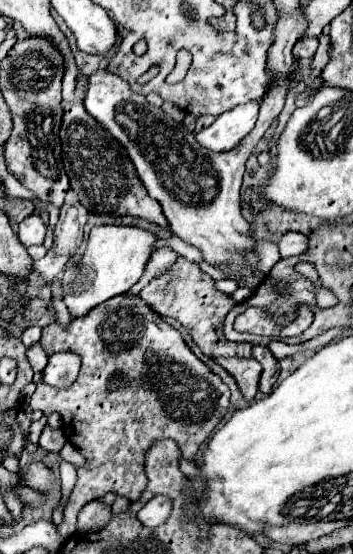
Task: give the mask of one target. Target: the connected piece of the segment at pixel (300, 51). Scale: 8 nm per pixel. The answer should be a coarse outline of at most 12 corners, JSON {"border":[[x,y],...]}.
{"border":[[302,38],[294,46],[294,56],[312,58],[318,38]]}

